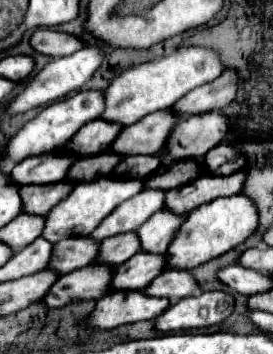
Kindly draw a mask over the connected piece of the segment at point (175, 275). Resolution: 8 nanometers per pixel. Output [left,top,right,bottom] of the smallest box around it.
[146,271,198,303]

